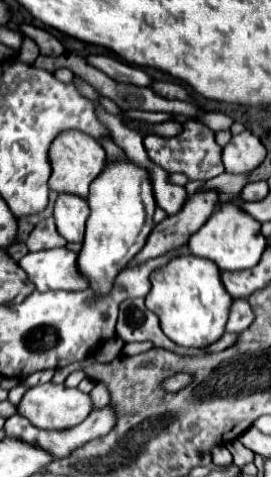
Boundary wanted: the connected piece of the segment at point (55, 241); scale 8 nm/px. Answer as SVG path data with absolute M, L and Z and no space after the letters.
M53 217L41 219L35 229L27 237L27 249L29 251L41 251L41 249L51 249L51 247L65 247L67 241L57 233Z

